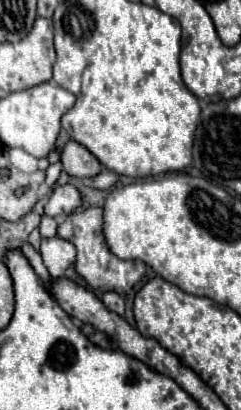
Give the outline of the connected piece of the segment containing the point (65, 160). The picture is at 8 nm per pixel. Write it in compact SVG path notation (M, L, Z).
M72 139L66 141L66 145L62 147L60 161L62 161L64 171L78 179L92 179L102 169L98 159L86 147L82 147L80 143L76 143Z

